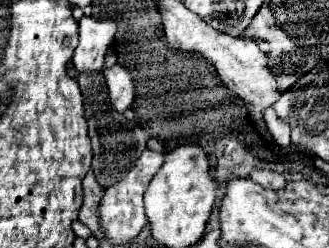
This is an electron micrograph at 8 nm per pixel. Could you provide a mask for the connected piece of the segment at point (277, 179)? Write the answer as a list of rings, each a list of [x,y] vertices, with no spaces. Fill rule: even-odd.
[[[254,169],[250,173],[250,179],[262,187],[268,187],[268,189],[282,189],[286,185],[284,175],[271,169]]]

